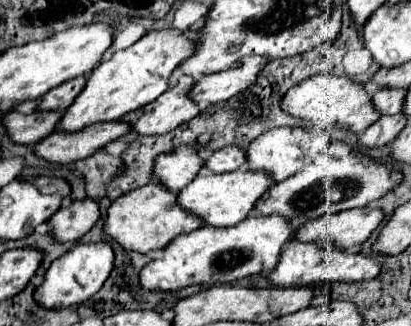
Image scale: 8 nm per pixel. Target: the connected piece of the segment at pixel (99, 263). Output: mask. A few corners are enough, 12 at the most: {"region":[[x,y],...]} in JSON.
{"region":[[107,243],[75,245],[45,271],[33,299],[73,307],[113,269]]}

